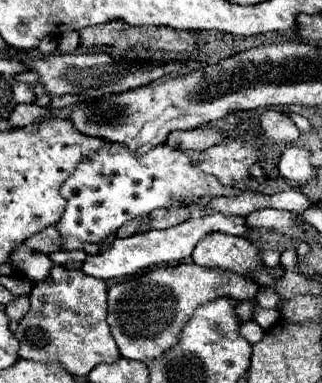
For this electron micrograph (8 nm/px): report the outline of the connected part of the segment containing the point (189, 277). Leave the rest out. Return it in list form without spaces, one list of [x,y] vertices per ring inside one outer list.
[[[184,262],[184,264],[176,264],[176,266],[158,266],[146,274],[134,276],[130,280],[124,282],[116,282],[108,288],[108,326],[112,330],[112,336],[120,348],[120,354],[132,360],[140,360],[140,362],[148,362],[150,358],[160,356],[164,350],[168,350],[170,346],[176,344],[178,340],[178,332],[182,330],[182,326],[188,322],[188,318],[192,316],[192,312],[210,300],[216,298],[232,298],[232,300],[252,300],[258,292],[258,284],[252,278],[246,278],[242,274],[234,274],[230,270],[220,270],[220,268],[206,268],[206,266],[198,266],[194,262]]]

